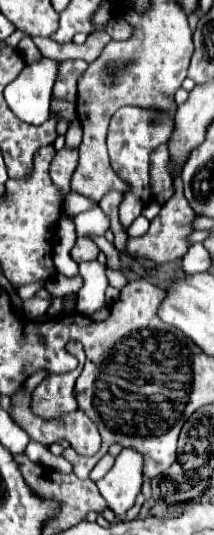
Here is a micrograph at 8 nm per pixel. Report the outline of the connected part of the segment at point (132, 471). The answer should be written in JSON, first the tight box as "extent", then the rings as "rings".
{"extent":[96,448,145,518],"rings":[[[123,448],[115,458],[115,466],[105,474],[105,478],[96,482],[101,496],[107,500],[107,506],[117,514],[117,518],[123,518],[125,510],[135,504],[145,476],[143,466],[145,456],[141,452]]]}

